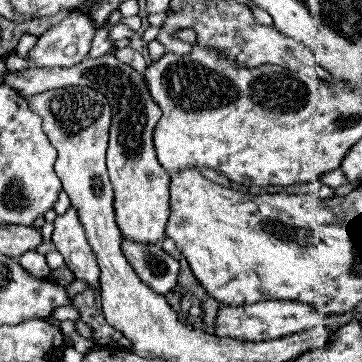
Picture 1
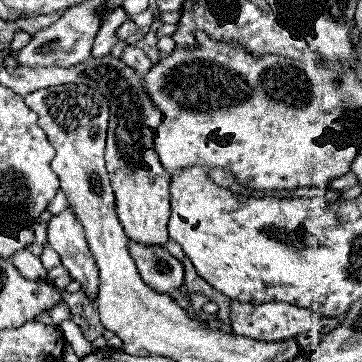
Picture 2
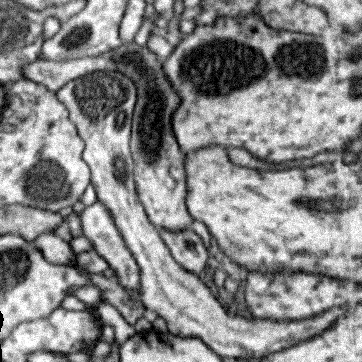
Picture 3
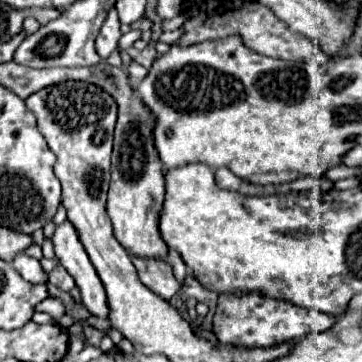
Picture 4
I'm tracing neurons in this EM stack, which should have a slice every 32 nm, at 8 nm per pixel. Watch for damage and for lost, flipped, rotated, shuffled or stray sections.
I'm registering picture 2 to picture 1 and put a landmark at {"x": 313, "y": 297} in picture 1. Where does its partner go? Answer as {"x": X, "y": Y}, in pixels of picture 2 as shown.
{"x": 310, "y": 300}

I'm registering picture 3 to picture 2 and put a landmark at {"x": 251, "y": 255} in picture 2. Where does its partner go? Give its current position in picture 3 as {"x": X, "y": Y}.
{"x": 279, "y": 226}

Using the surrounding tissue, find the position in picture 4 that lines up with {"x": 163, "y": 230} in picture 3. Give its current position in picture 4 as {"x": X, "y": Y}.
{"x": 131, "y": 249}

